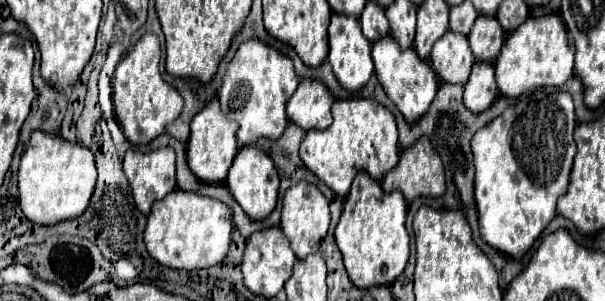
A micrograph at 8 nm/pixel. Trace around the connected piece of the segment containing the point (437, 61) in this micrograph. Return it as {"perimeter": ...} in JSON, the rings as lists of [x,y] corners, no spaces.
{"perimeter":[[[450,30],[434,44],[430,60],[438,78],[450,84],[466,84],[474,64],[468,38]]]}

